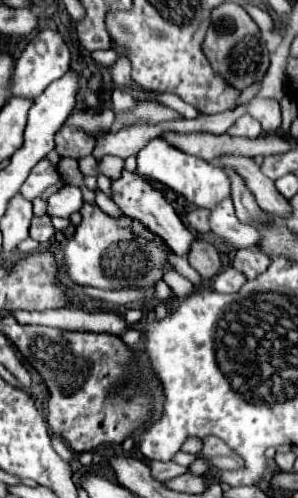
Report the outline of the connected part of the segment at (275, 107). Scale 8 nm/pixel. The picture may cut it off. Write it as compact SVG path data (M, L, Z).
M253 97L247 103L247 113L251 117L255 117L263 131L273 133L281 127L281 111L279 111L279 103L275 99L265 99L265 97Z

